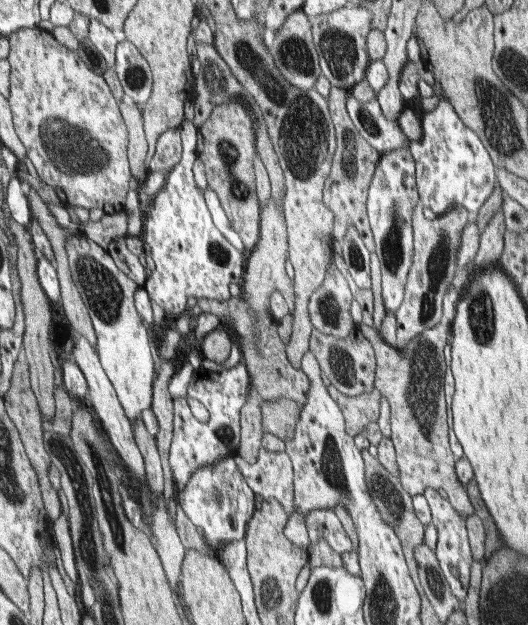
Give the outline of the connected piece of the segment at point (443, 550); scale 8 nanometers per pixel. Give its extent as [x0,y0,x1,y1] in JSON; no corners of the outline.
[420,487,473,601]

